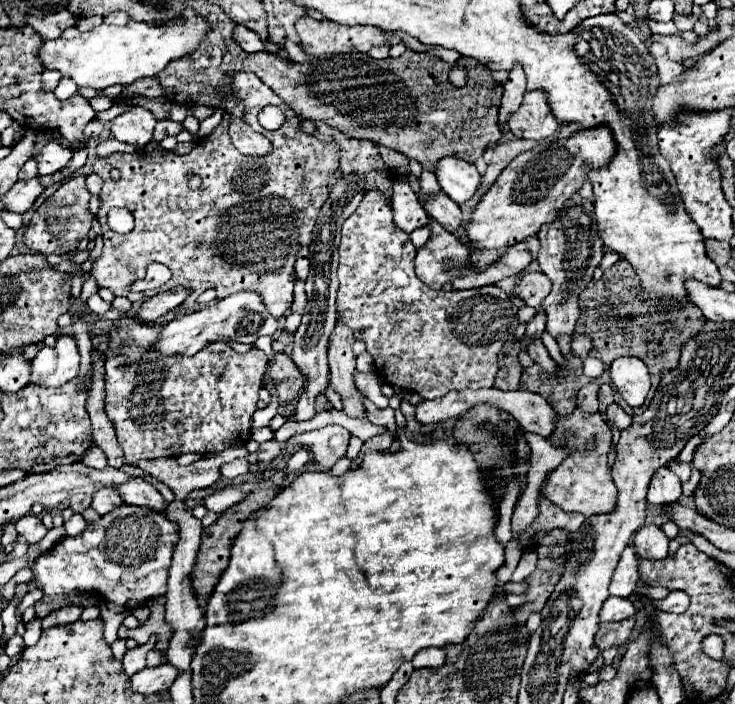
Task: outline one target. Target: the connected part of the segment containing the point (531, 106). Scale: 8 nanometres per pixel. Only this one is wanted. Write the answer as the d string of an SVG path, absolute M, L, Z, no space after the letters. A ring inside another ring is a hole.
M530 91L524 95L520 109L508 119L510 131L518 139L546 139L558 127L552 115L546 95L542 91Z

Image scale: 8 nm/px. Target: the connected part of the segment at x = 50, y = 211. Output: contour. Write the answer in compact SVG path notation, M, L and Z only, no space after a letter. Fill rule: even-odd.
M87 175L76 176L66 181L52 197L48 197L38 211L34 211L34 217L30 221L30 225L26 227L24 233L24 243L34 251L34 253L72 253L76 251L78 243L90 233L92 229L92 219L94 215L88 211L88 199L90 193L86 189L85 181ZM86 203L86 205L82 205Z

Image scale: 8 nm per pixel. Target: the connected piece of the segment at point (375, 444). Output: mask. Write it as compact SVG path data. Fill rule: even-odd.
M386 431L384 435L374 435L372 439L368 439L362 447L362 452L368 451L368 449L376 449L376 451L388 451L390 445L394 443L394 435L390 431Z

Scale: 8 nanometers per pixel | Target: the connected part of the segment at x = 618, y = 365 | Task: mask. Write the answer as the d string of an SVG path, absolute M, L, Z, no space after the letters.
M618 357L610 365L612 381L624 401L632 407L640 407L650 389L650 375L642 359Z

